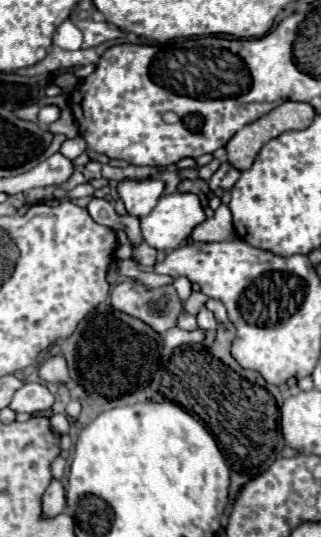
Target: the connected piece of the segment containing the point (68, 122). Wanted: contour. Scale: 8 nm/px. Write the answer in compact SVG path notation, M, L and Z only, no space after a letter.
M70 109L61 110L59 121L55 121L55 123L49 125L47 129L49 129L53 135L61 133L61 135L65 135L65 137L69 137L69 139L73 139L73 137L79 135L79 127L77 127L75 117L73 117Z

